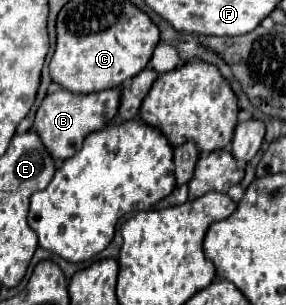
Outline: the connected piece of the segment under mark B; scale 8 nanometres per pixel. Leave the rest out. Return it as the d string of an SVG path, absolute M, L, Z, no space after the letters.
M108 88L102 92L94 92L94 94L72 94L68 90L56 90L54 94L48 94L42 100L42 104L34 116L32 130L40 136L42 144L50 152L50 156L56 162L62 162L80 150L84 138L90 132L104 128L108 124L108 120L112 120L116 116L118 100L120 100L118 88Z

